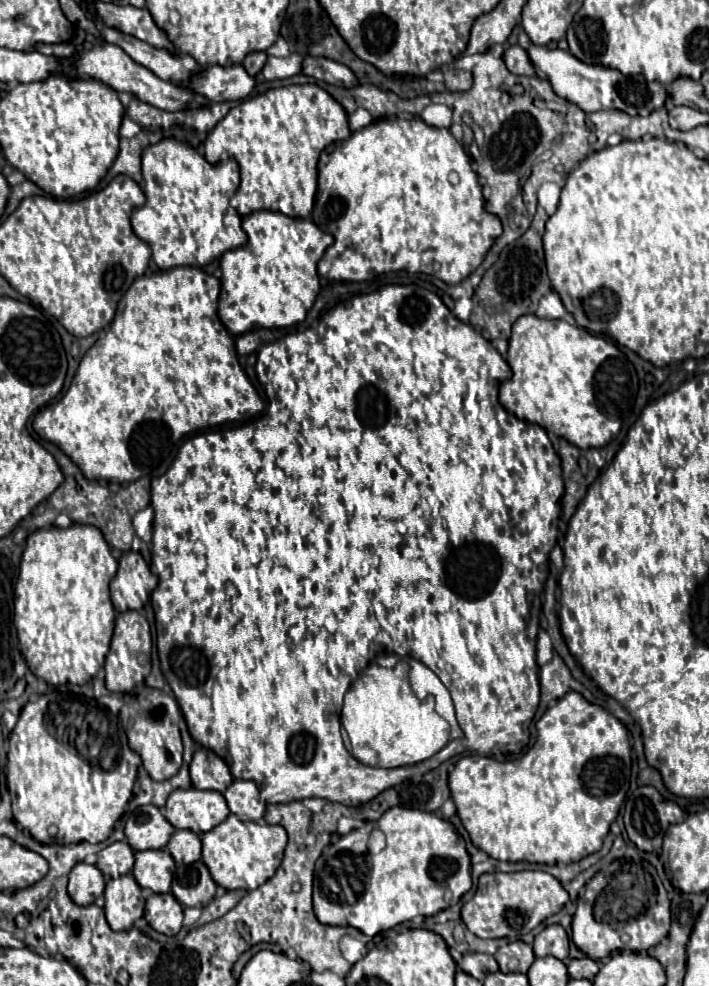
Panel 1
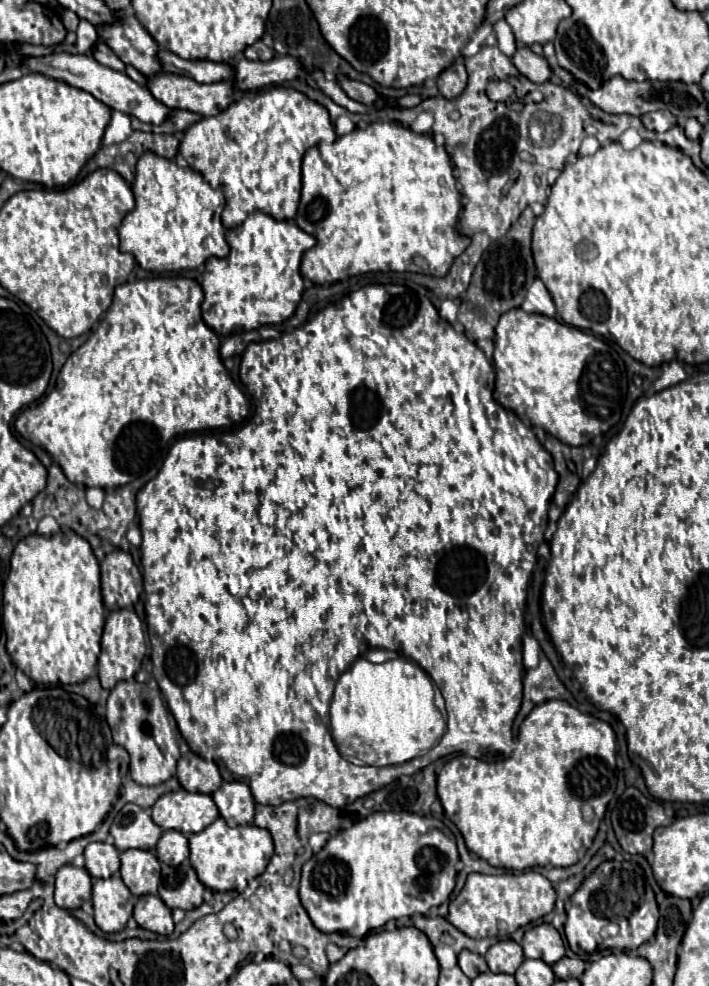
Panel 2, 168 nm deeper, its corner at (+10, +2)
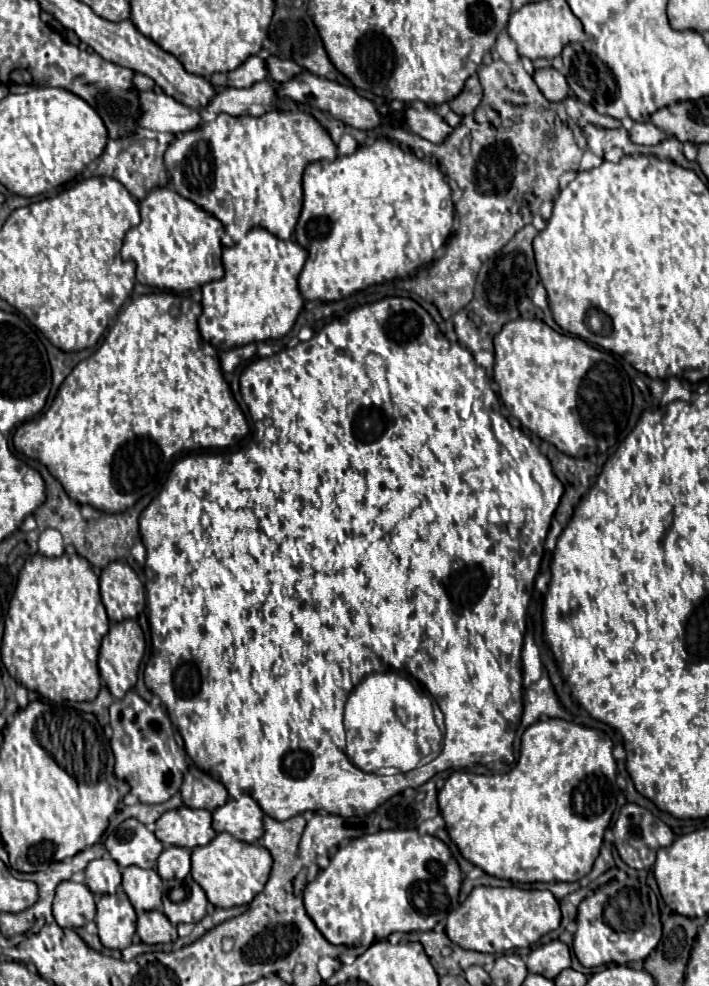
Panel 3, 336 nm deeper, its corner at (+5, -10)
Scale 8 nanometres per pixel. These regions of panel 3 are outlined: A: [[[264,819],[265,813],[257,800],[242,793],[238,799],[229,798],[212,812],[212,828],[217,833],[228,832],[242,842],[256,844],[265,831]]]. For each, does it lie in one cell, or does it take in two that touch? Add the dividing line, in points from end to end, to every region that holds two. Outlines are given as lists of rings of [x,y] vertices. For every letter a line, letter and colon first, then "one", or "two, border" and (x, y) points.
A: one

